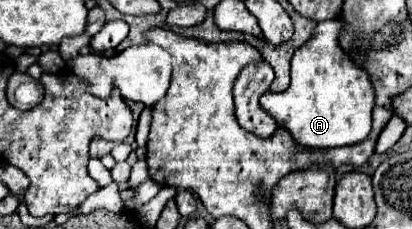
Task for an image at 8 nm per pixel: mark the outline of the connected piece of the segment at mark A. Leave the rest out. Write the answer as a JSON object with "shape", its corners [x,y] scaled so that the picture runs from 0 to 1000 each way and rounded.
{"shape":[[[828,83],[769,100],[755,170],[706,258],[706,371],[682,406],[648,397],[633,424],[633,467],[745,651],[862,633],[886,616],[900,572],[910,380],[900,328],[823,197],[833,118],[837,100]]]}

